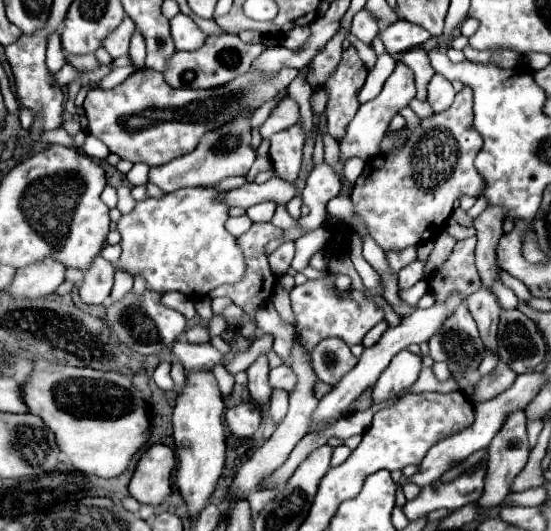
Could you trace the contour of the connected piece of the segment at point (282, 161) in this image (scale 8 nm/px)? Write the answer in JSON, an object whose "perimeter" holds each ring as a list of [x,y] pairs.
{"perimeter":[[[301,123],[293,125],[287,131],[271,135],[269,157],[273,159],[273,169],[275,169],[277,177],[295,181],[297,175],[299,175],[301,153],[303,153],[303,129],[301,129]]]}

